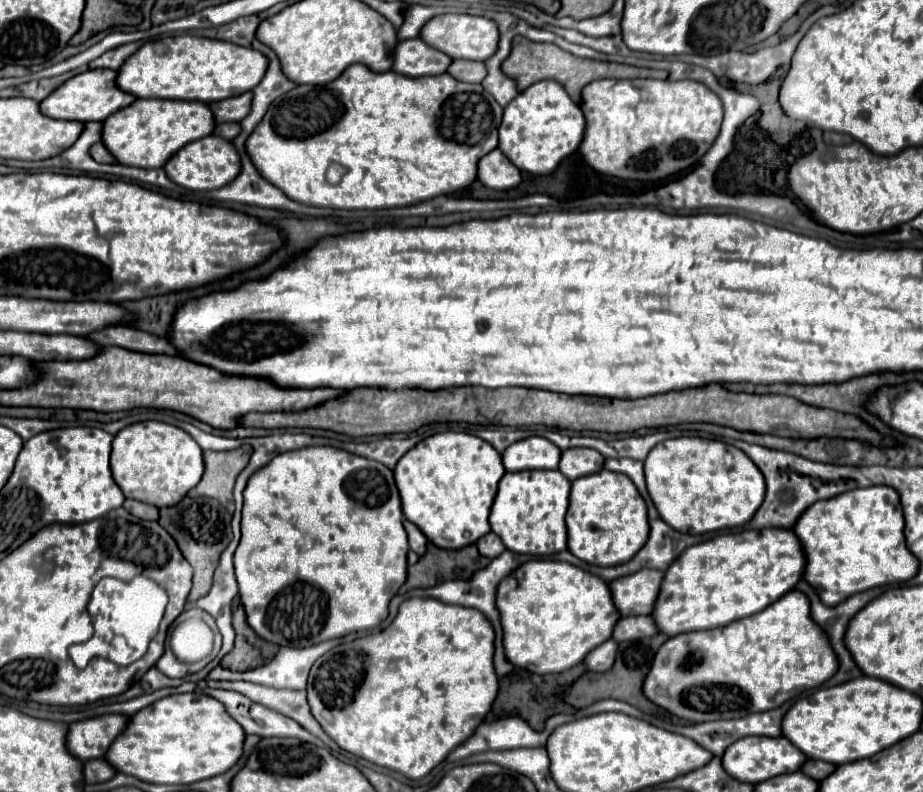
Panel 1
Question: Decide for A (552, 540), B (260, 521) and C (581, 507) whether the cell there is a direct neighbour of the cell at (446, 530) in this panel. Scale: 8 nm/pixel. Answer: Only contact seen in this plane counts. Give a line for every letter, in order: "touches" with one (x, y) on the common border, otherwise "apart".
A: touches (493, 501)
B: touches (399, 495)
C: apart

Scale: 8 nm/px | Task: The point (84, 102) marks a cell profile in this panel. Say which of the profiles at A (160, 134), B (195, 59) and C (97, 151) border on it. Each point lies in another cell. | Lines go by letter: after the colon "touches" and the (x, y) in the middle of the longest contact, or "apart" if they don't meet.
A: touches (119, 109)
B: touches (123, 89)
C: apart

